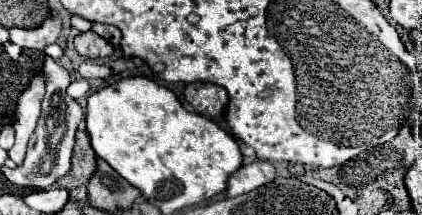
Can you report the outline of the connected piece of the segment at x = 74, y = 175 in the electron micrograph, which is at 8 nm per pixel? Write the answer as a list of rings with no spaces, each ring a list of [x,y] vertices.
[[[77,130],[71,170],[57,180],[57,186],[63,186],[65,190],[73,190],[77,186],[87,184],[93,172],[95,172],[95,152],[89,144],[89,136],[85,130]]]

